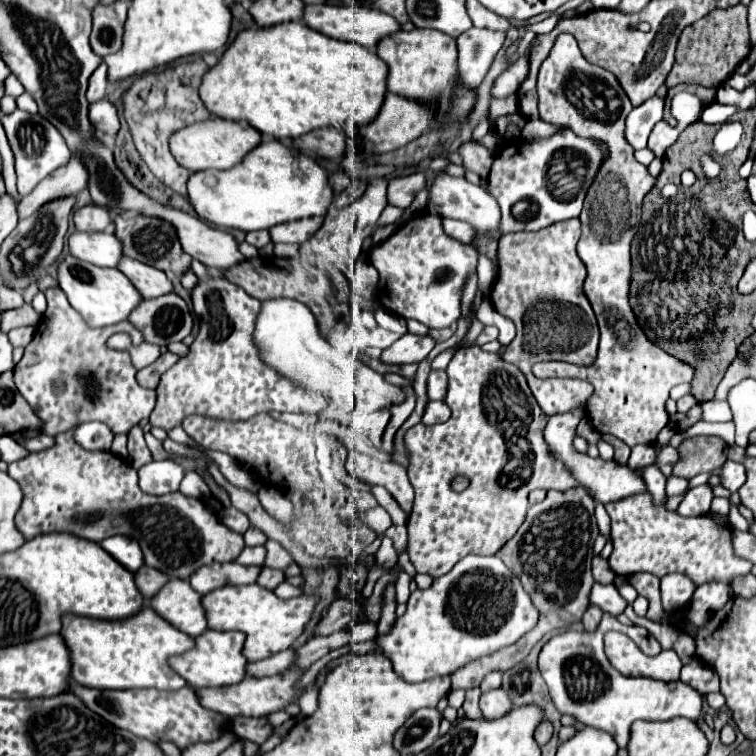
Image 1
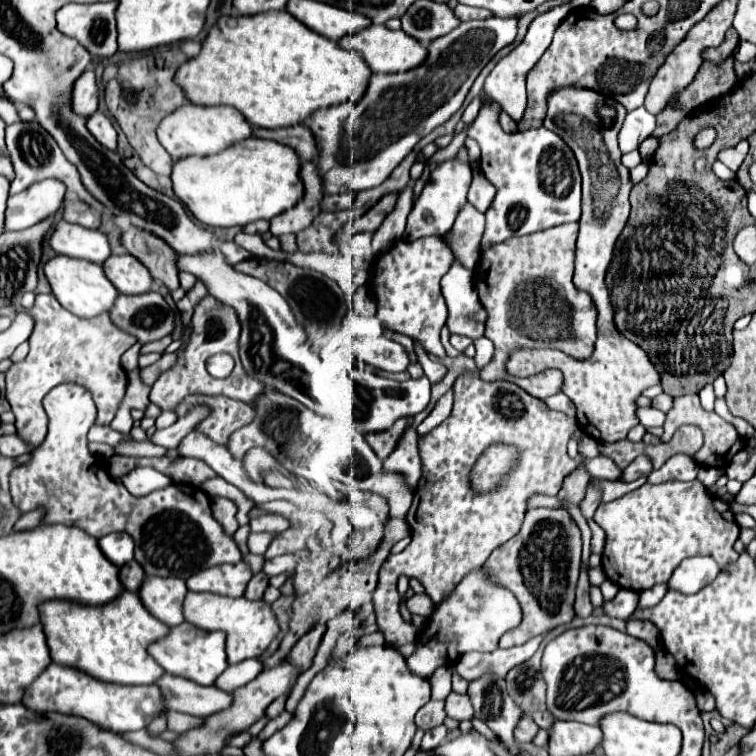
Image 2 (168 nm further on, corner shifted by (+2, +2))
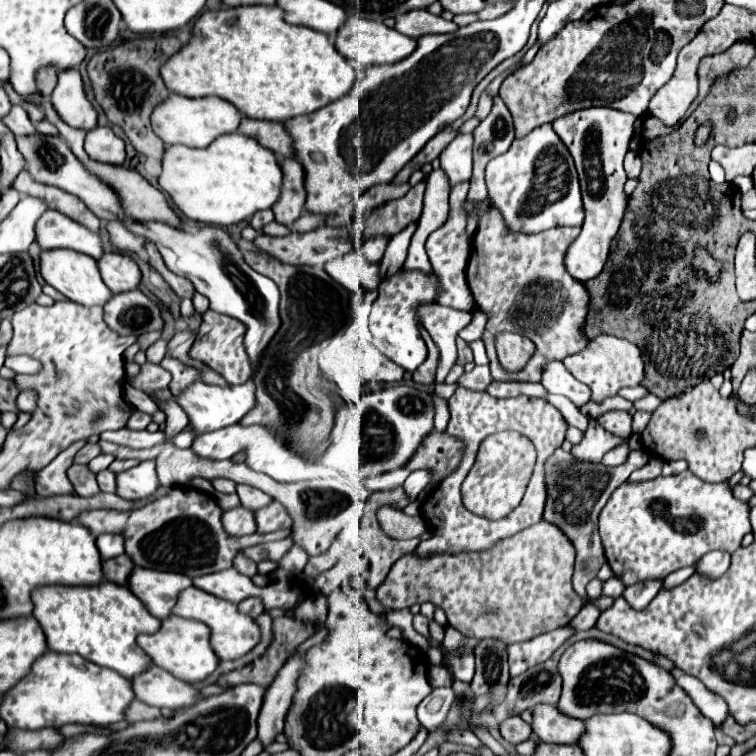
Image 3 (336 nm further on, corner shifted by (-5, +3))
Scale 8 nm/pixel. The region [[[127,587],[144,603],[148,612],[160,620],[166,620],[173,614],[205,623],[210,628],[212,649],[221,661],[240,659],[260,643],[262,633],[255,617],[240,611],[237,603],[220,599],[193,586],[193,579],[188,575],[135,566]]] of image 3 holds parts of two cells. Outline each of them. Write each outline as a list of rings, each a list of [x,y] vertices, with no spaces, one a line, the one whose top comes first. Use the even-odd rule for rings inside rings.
[[[135,566],[127,587],[144,603],[151,615],[166,620],[173,614],[180,593],[191,586],[193,579],[188,575]]]
[[[196,586],[187,587],[180,593],[178,601],[173,608],[173,615],[205,623],[210,628],[212,649],[214,649],[216,655],[219,655],[221,661],[244,657],[246,653],[249,653],[260,643],[262,637],[256,618],[240,611],[237,603],[220,599],[220,597],[206,593],[206,591],[200,590]]]

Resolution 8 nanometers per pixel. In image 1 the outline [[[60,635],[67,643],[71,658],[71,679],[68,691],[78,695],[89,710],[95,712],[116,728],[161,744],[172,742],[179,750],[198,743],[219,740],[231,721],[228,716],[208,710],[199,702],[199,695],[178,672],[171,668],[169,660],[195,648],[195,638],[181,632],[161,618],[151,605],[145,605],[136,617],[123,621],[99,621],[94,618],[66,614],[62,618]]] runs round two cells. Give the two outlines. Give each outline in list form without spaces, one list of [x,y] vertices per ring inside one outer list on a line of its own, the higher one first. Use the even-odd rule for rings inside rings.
[[[145,605],[136,617],[123,621],[99,621],[94,618],[66,614],[62,618],[60,635],[67,643],[71,658],[71,679],[76,684],[99,690],[156,689],[175,691],[183,689],[187,681],[171,668],[169,660],[195,648],[195,638],[181,632],[161,618],[151,605]]]
[[[70,683],[68,691],[78,695],[89,710],[95,712],[116,728],[143,738],[148,742],[161,744],[172,742],[179,750],[198,743],[219,740],[231,721],[228,716],[208,710],[199,702],[199,695],[192,686],[183,689],[163,691],[151,688],[128,690],[99,690]]]

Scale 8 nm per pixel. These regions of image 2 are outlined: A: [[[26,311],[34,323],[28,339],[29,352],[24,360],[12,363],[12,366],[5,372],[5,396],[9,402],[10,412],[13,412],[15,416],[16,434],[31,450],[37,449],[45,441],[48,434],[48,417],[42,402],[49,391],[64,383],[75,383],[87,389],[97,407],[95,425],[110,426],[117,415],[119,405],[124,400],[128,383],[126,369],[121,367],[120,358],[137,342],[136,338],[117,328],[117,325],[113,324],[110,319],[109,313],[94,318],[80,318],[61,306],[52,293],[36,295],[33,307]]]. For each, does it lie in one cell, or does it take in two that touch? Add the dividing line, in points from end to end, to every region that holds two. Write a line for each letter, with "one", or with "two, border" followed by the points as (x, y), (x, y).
A: one

